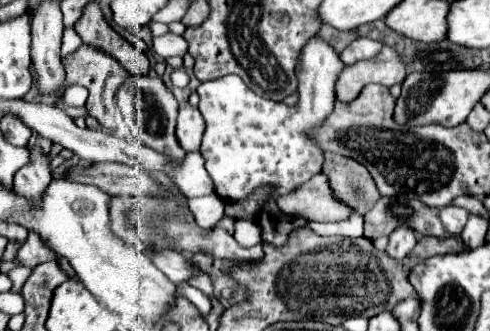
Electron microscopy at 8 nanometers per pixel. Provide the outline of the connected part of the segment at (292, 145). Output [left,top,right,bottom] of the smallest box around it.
[197,35,343,247]

